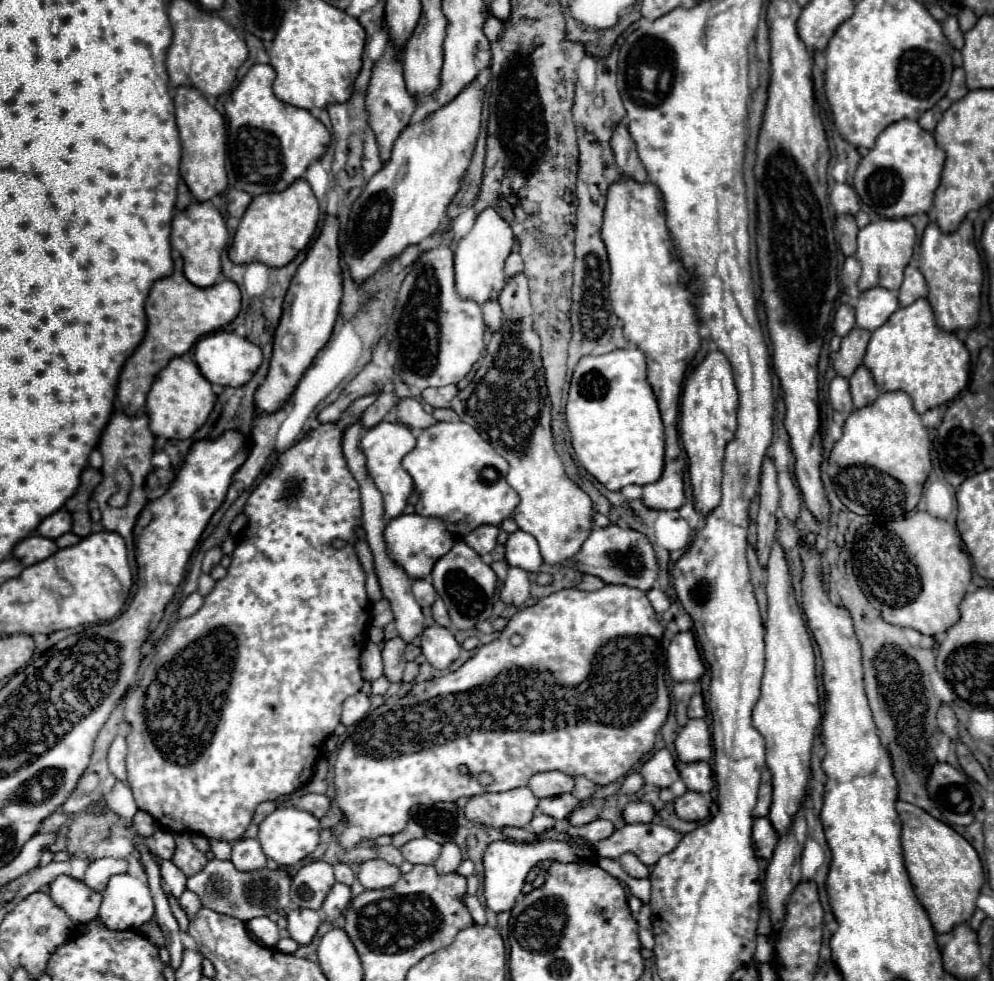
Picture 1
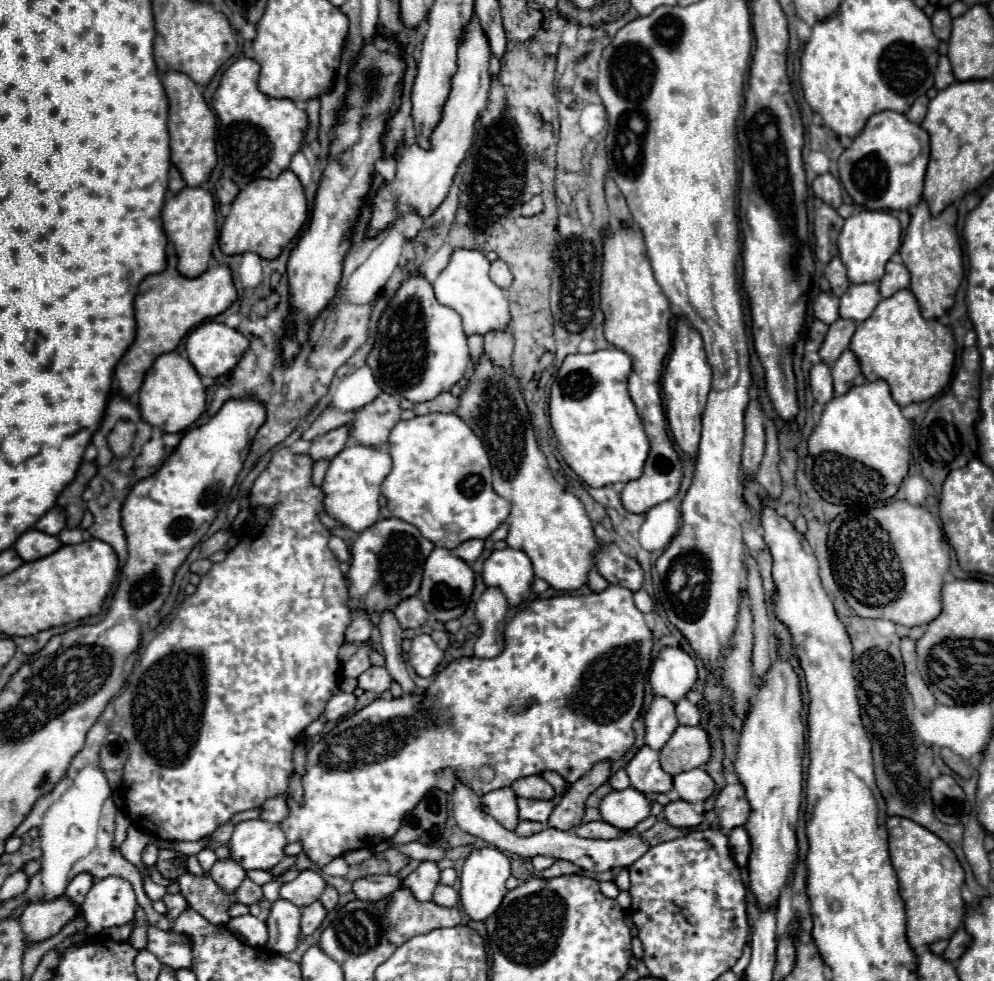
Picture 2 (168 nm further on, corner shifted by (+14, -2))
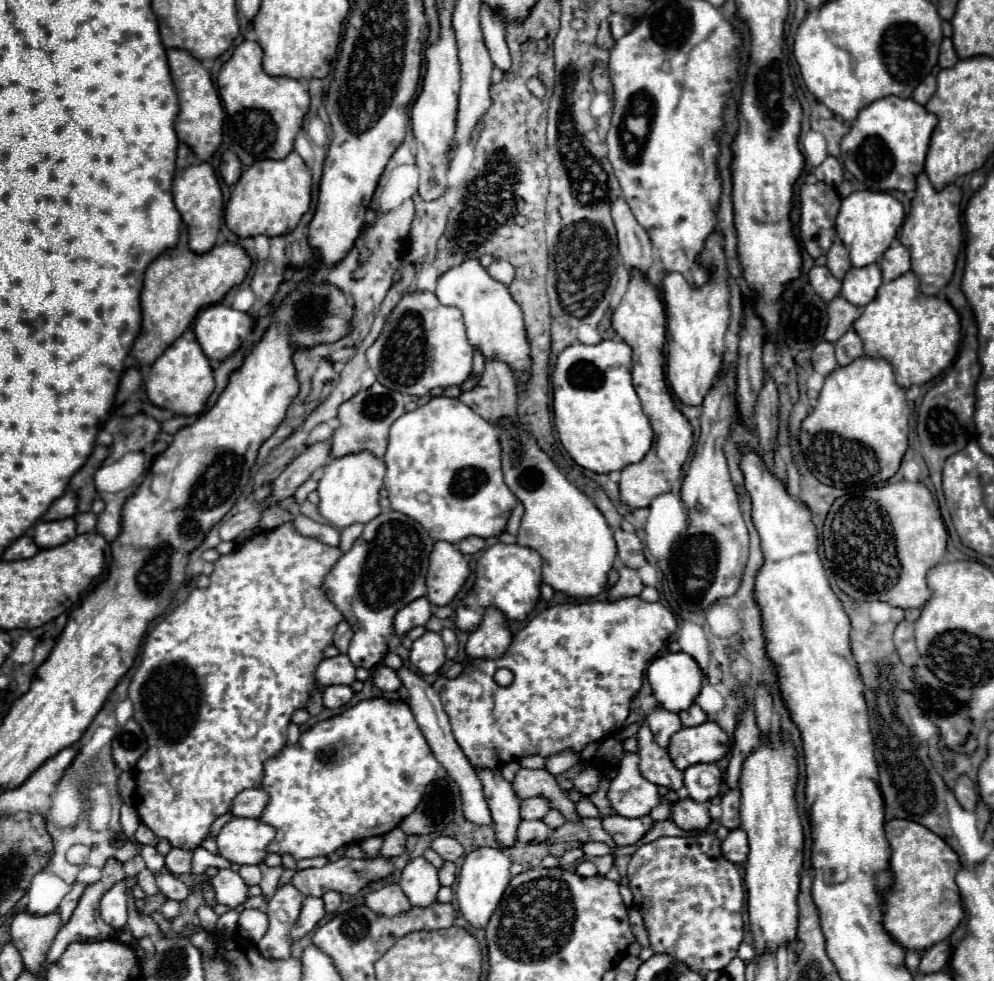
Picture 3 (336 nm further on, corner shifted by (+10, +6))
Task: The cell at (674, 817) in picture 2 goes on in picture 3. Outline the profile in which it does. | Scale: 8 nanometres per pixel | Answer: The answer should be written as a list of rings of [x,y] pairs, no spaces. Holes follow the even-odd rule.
[[[694,799],[676,801],[672,805],[672,819],[684,831],[698,831],[710,825],[710,815],[706,803],[698,803]]]

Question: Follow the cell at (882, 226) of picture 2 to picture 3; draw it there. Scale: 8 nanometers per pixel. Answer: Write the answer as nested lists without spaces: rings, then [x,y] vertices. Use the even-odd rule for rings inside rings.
[[[862,189],[842,199],[842,207],[836,217],[836,233],[842,239],[844,247],[850,251],[852,265],[864,267],[876,263],[876,259],[890,247],[902,221],[904,221],[904,207],[894,195]]]

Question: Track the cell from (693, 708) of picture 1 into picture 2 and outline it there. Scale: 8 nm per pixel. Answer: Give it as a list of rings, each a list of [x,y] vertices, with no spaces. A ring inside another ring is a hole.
[[[680,699],[676,705],[676,715],[680,725],[698,725],[700,723],[700,709],[692,705],[688,699]]]

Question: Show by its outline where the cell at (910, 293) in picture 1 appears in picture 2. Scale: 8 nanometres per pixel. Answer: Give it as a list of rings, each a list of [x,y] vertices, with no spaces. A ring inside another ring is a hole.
[[[890,261],[886,265],[886,275],[880,281],[880,295],[888,297],[888,295],[894,295],[896,291],[908,289],[908,287],[910,287],[908,269],[900,261]]]

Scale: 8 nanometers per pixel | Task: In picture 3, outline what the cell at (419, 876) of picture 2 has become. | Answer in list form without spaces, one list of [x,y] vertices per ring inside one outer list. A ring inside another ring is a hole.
[[[416,857],[404,867],[400,887],[414,907],[430,907],[440,889],[438,871],[424,857]]]

